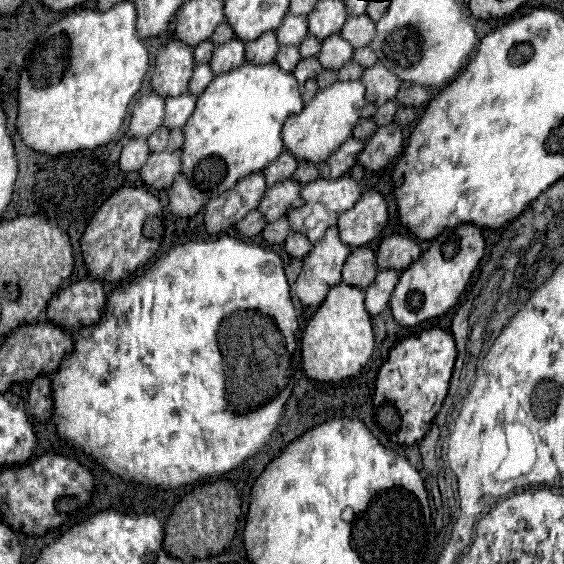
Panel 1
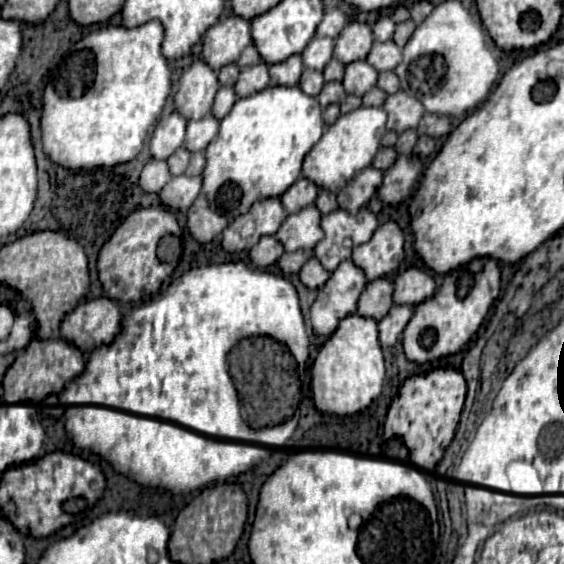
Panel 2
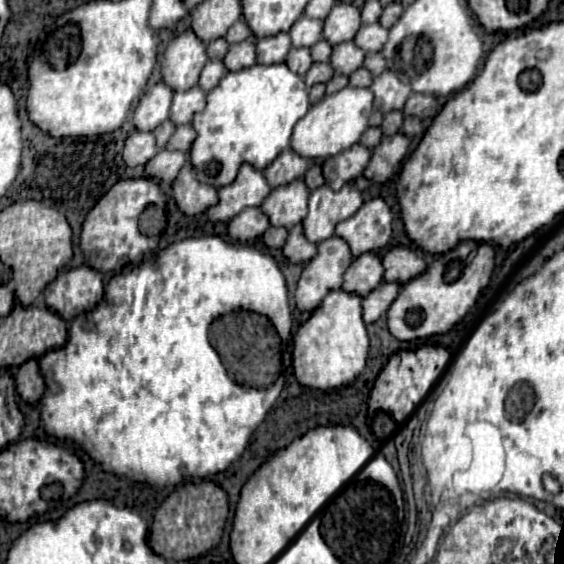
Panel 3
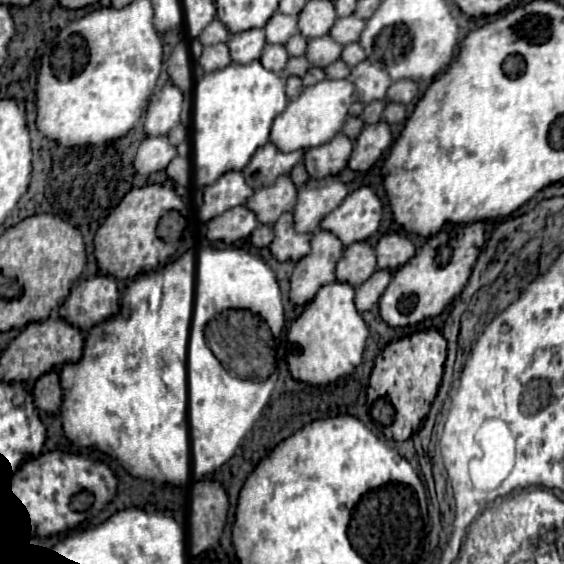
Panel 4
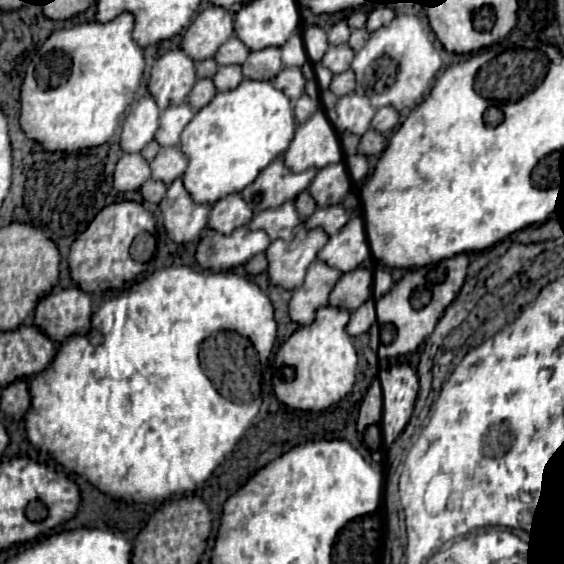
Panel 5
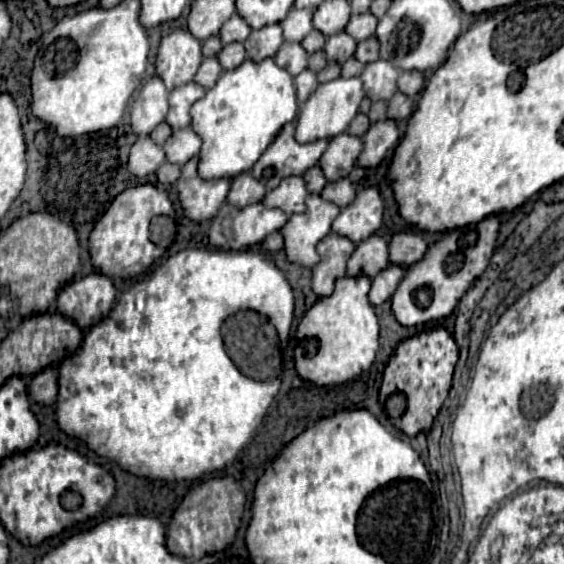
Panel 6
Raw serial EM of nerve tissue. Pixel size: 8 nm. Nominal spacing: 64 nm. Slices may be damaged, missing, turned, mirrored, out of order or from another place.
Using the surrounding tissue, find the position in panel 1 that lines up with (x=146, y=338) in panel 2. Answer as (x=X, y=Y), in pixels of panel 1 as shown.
(x=134, y=315)

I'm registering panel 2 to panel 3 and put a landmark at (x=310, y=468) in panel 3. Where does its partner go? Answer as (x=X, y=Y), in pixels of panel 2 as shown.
(x=330, y=466)

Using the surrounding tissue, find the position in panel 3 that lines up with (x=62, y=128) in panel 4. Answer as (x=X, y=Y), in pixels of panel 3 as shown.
(x=55, y=116)

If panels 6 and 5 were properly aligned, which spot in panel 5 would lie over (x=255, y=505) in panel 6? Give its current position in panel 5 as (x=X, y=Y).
(x=223, y=527)

